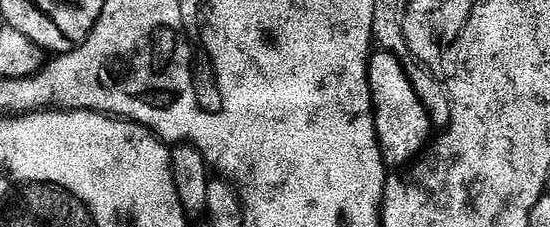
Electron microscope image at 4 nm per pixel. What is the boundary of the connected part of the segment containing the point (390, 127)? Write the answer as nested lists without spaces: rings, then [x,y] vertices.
[[[380,50],[372,53],[367,63],[367,79],[370,84],[371,102],[374,104],[375,131],[382,148],[383,161],[388,167],[401,168],[399,166],[414,161],[432,137],[433,127],[428,110],[421,104],[420,97],[412,88],[403,63],[391,53]]]

